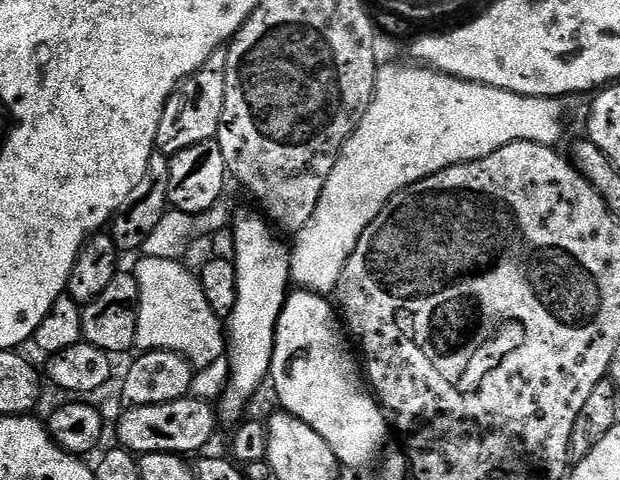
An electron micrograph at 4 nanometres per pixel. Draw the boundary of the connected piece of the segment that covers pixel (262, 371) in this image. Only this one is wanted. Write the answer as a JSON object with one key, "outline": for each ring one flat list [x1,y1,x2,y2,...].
{"outline":[[259,211,256,212,237,215,231,229,232,244,236,247,234,263,238,270,238,302,234,302,234,310,226,320,226,336,230,341,228,384,215,405,221,425,239,425,245,419,244,411,255,398,256,391,263,384,265,387,272,371,278,318,290,295,292,253,289,245,284,245,273,225]]}

